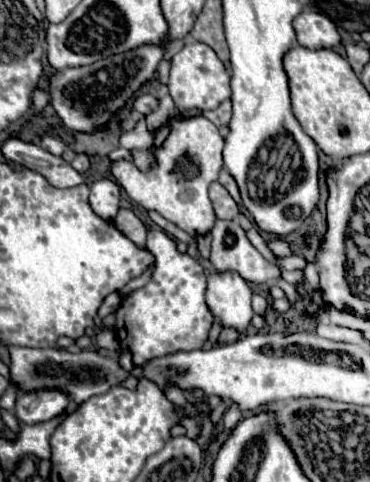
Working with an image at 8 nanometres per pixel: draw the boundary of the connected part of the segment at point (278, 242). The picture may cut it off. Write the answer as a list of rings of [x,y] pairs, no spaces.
[[[274,237],[274,239],[270,239],[270,241],[266,241],[266,245],[270,247],[270,251],[278,257],[278,259],[282,259],[282,257],[290,257],[290,255],[294,255],[294,249],[292,249],[292,245],[288,243],[288,241],[284,241],[284,239],[280,239],[280,237]]]

